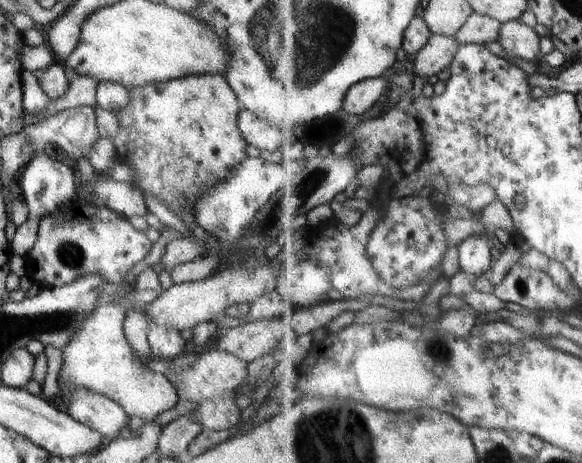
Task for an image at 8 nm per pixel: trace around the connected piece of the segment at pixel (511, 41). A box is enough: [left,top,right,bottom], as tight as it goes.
[498,19,540,63]

